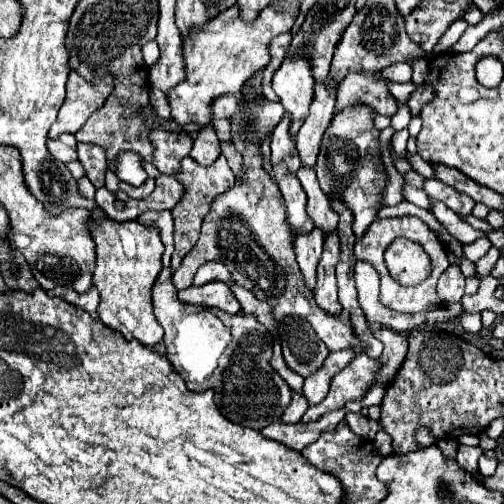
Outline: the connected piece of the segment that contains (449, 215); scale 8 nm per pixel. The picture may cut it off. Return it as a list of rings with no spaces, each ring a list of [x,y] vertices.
[[[432,200],[432,212],[446,226],[446,230],[452,234],[452,237],[462,244],[469,244],[486,236],[484,232],[474,230],[470,224],[466,224],[464,220],[460,220],[460,216],[456,212],[452,212],[450,208],[446,208],[438,200]]]

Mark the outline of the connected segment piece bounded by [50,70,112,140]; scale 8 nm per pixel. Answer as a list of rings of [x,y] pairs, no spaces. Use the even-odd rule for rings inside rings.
[[[70,72],[68,84],[66,84],[66,100],[58,112],[56,122],[50,128],[50,138],[58,138],[60,134],[76,134],[84,122],[90,118],[90,114],[104,104],[104,100],[112,92],[112,78],[86,82],[82,76],[76,76],[76,72]]]

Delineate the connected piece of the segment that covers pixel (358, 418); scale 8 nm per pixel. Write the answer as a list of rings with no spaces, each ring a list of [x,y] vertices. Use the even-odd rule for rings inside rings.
[[[346,412],[346,418],[344,418],[344,420],[346,420],[348,426],[352,428],[352,432],[356,432],[356,434],[362,436],[362,438],[370,438],[370,440],[374,440],[374,434],[376,434],[378,428],[380,428],[378,422],[370,420],[370,418],[362,416],[362,414],[354,414],[354,412]]]

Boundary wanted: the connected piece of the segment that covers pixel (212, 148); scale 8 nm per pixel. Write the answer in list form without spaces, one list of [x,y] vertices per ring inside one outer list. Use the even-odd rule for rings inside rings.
[[[210,124],[198,132],[190,156],[202,166],[210,166],[220,156],[220,140],[216,136],[216,130]]]

